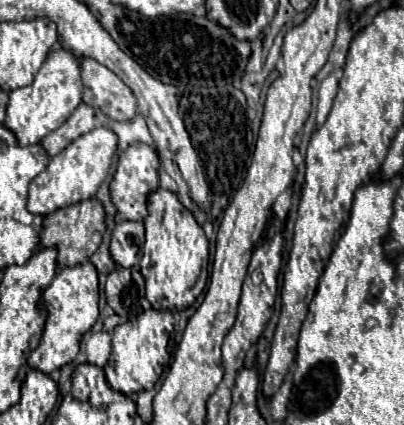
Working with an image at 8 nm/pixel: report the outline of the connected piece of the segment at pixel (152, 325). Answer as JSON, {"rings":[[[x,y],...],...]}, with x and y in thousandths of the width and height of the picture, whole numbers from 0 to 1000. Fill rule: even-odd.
{"rings":[[[356,732],[351,741],[292,765],[277,788],[277,835],[257,859],[267,906],[307,929],[371,920],[421,854],[431,821],[431,769],[421,732]]]}

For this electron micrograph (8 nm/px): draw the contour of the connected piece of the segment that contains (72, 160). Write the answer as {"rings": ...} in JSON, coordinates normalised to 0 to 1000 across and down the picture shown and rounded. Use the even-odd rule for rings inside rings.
{"rings":[[[238,299],[223,313],[208,313],[188,332],[178,332],[153,360],[124,374],[119,393],[99,412],[79,421],[69,449],[74,501],[119,506],[149,487],[233,464],[272,402],[287,346],[292,346],[292,318],[267,299]]]}

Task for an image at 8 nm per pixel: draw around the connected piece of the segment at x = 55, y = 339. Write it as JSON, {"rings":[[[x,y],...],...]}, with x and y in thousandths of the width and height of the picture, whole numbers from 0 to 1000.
{"rings":[[[228,614],[198,619],[188,628],[158,628],[139,642],[134,661],[104,689],[104,704],[119,727],[119,751],[99,812],[74,831],[69,854],[109,878],[149,868],[173,854],[198,826],[198,798],[243,751],[243,638]]]}

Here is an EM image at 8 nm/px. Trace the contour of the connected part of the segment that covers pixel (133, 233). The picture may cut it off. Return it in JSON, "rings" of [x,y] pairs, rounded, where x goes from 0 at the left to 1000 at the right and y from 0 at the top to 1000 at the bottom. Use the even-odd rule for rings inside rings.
{"rings":[[[302,520],[287,529],[272,567],[272,595],[302,628],[332,628],[347,619],[347,576],[356,572],[356,525]]]}

